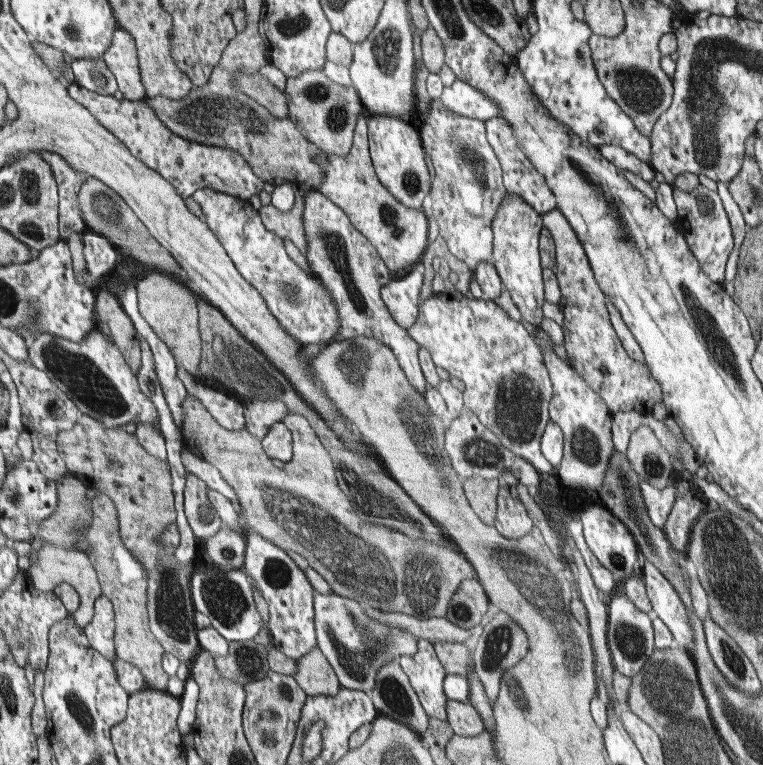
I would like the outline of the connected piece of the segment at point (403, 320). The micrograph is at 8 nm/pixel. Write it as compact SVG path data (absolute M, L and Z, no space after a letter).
M417 263L404 277L391 279L382 288L382 298L399 324L409 328L417 322L420 288L424 284L424 265Z

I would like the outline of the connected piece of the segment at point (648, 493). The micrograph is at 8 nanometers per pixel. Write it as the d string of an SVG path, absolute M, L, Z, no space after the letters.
M687 480L678 481L668 488L659 489L648 482L641 481L642 500L645 501L646 512L658 527L664 527L679 491L693 488L693 483Z

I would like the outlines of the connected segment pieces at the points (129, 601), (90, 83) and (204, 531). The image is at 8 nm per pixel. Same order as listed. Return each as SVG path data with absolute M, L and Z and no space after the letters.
M96 491L96 496L91 500L92 520L84 536L84 541L90 543L90 548L85 553L97 571L101 592L113 603L113 611L116 613L114 640L117 658L137 666L145 677L147 688L165 689L169 683L168 674L162 670L164 650L160 646L161 641L153 635L149 627L148 573L141 561L122 542L120 520L117 519L117 507L113 499L102 491Z
M74 59L72 68L75 82L92 92L104 96L113 96L118 90L113 72L102 59Z
M187 474L184 489L184 512L194 536L208 539L222 528L221 518L210 502L209 486L194 474Z

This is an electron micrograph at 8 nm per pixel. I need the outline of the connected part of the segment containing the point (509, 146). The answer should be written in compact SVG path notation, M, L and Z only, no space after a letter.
M494 117L486 120L486 128L489 133L490 144L493 144L494 152L499 156L504 169L504 185L508 195L518 195L526 203L542 215L557 208L557 200L554 193L550 192L550 184L547 178L534 166L529 156L519 145L515 128L502 117Z

